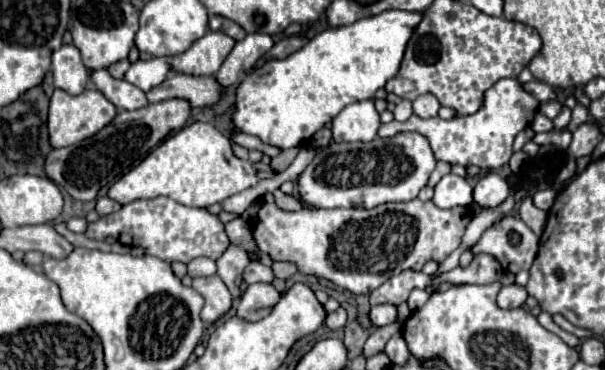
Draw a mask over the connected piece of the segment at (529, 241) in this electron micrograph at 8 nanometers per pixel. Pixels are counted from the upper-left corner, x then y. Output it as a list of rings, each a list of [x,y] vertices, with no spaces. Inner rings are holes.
[[[504,216],[482,234],[474,252],[492,254],[504,272],[516,274],[530,270],[538,252],[538,236],[518,216]]]

